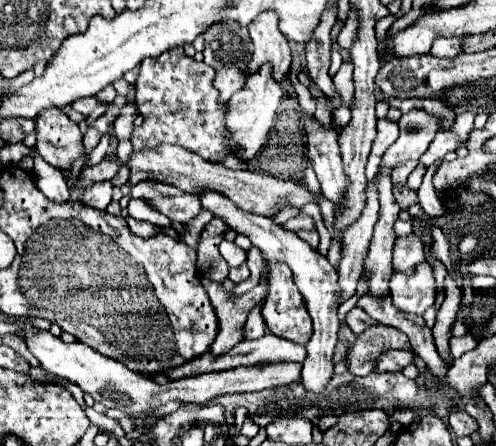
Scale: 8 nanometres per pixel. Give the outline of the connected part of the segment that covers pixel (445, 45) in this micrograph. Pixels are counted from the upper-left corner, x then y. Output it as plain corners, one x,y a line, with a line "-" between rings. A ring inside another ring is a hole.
449,38
449,40
437,40
431,48
431,54
437,58
453,58
461,52
463,38

